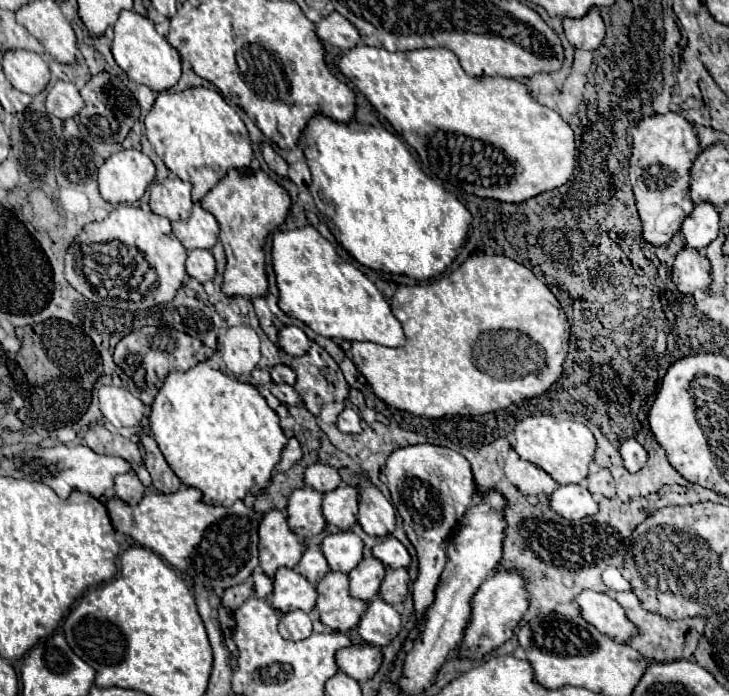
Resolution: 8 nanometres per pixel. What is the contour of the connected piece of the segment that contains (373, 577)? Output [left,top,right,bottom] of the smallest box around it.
[348,555,386,601]

